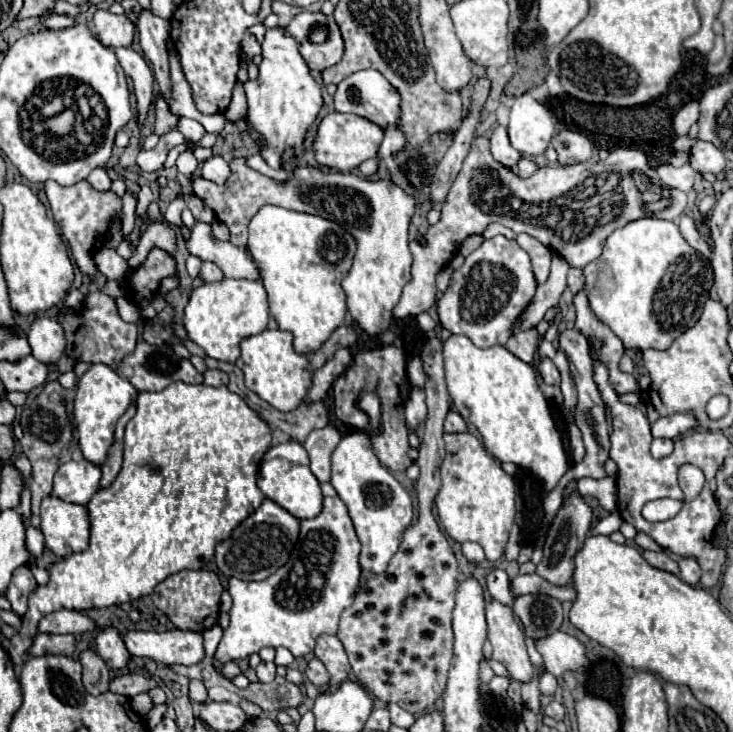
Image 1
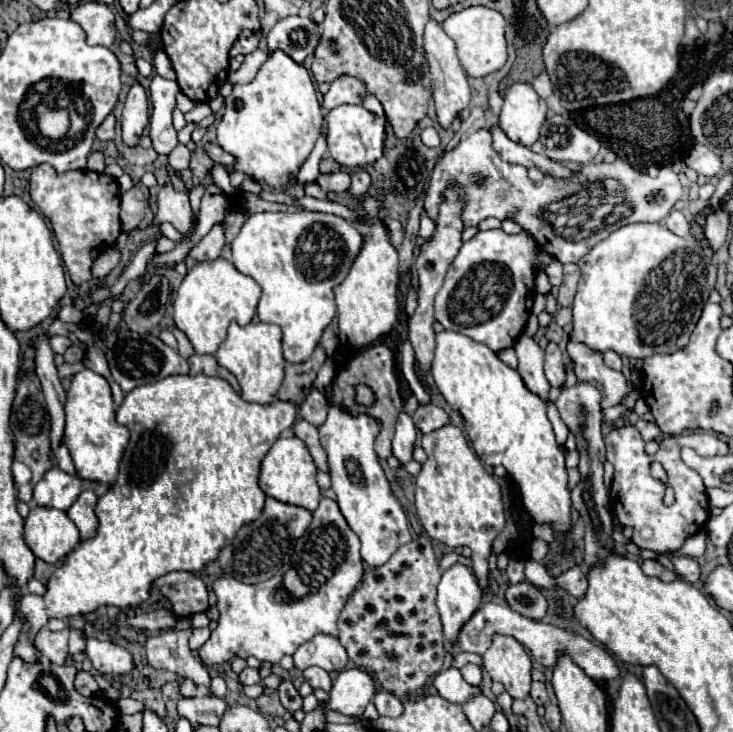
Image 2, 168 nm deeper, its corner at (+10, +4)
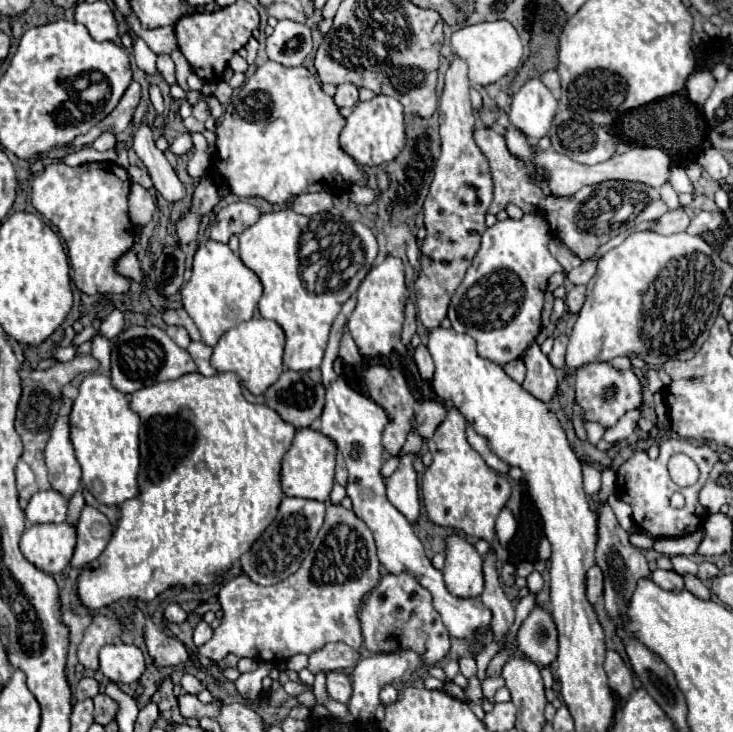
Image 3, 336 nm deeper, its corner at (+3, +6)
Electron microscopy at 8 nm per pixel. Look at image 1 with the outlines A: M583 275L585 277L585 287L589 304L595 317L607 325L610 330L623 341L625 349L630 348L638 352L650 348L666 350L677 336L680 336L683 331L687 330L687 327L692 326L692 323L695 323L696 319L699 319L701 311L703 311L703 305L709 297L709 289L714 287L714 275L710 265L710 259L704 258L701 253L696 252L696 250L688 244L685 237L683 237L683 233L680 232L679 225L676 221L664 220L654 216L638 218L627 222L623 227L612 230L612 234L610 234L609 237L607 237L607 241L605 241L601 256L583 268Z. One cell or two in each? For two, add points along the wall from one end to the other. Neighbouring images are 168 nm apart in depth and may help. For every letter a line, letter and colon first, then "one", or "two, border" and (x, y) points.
A: one

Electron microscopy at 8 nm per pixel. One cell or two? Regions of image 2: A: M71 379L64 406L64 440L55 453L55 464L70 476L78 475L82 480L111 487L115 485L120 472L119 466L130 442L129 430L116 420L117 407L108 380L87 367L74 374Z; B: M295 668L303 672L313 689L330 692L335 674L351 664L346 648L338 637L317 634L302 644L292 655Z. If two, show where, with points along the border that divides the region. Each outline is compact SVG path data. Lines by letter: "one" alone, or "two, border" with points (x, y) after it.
A: two, border (63, 442), (70, 455), (76, 474)
B: two, border (302, 671), (317, 665), (333, 674)

